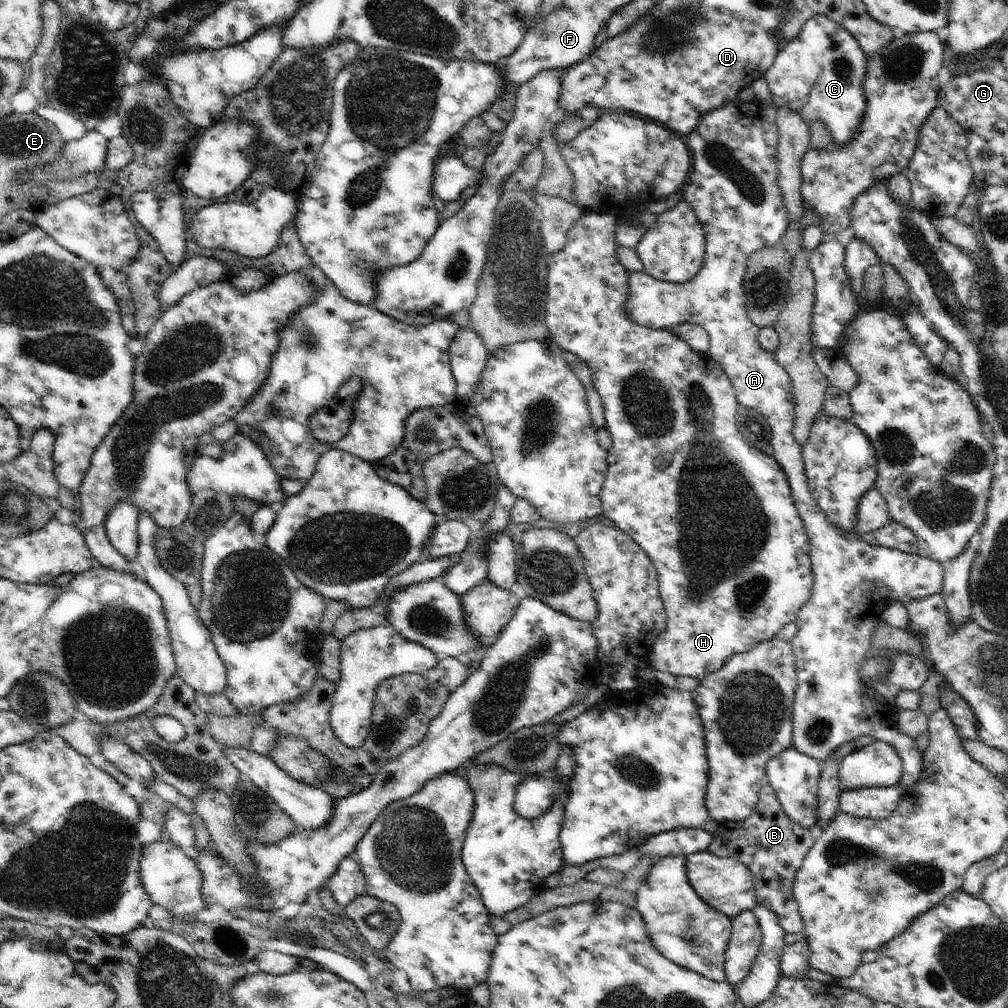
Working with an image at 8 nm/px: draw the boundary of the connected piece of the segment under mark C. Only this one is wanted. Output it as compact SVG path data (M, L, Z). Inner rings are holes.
M818 14L812 17L800 31L778 54L772 66L763 74L769 88L770 100L778 106L796 112L804 122L820 120L832 132L833 141L838 146L849 146L858 132L860 122L864 118L867 102L862 86L866 78L867 56L860 48L858 41L840 24Z

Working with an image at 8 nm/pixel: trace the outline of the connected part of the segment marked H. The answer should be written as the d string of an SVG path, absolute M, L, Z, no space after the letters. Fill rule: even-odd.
M610 212L583 214L568 231L564 250L547 258L545 321L550 330L551 341L557 344L560 350L568 350L576 354L592 370L592 384L594 390L600 395L604 407L605 427L613 438L612 448L608 451L607 477L601 492L602 520L628 534L652 558L658 570L659 595L663 602L667 623L666 630L660 634L656 639L656 644L650 650L649 664L654 669L672 674L672 676L698 678L724 668L724 664L732 656L752 650L761 642L776 637L788 623L795 622L798 611L805 602L808 602L814 586L814 572L812 572L810 558L812 544L808 538L806 526L795 506L791 486L784 469L771 453L760 452L758 448L748 444L738 430L736 408L739 402L734 394L733 384L722 370L722 366L710 358L709 353L700 354L692 350L686 342L676 338L669 329L638 326L628 318L624 302L628 300L629 271L616 257L617 222L617 217Z

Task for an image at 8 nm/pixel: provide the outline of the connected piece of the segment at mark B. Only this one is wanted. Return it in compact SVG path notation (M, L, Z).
M767 783L760 788L759 800L752 816L743 821L726 821L719 825L707 851L717 857L734 856L746 864L755 886L756 904L768 906L772 912L776 912L780 928L784 932L801 936L804 932L804 920L800 916L798 902L792 896L792 882L804 857L822 831L819 827L805 829L792 822L784 814L774 789Z

